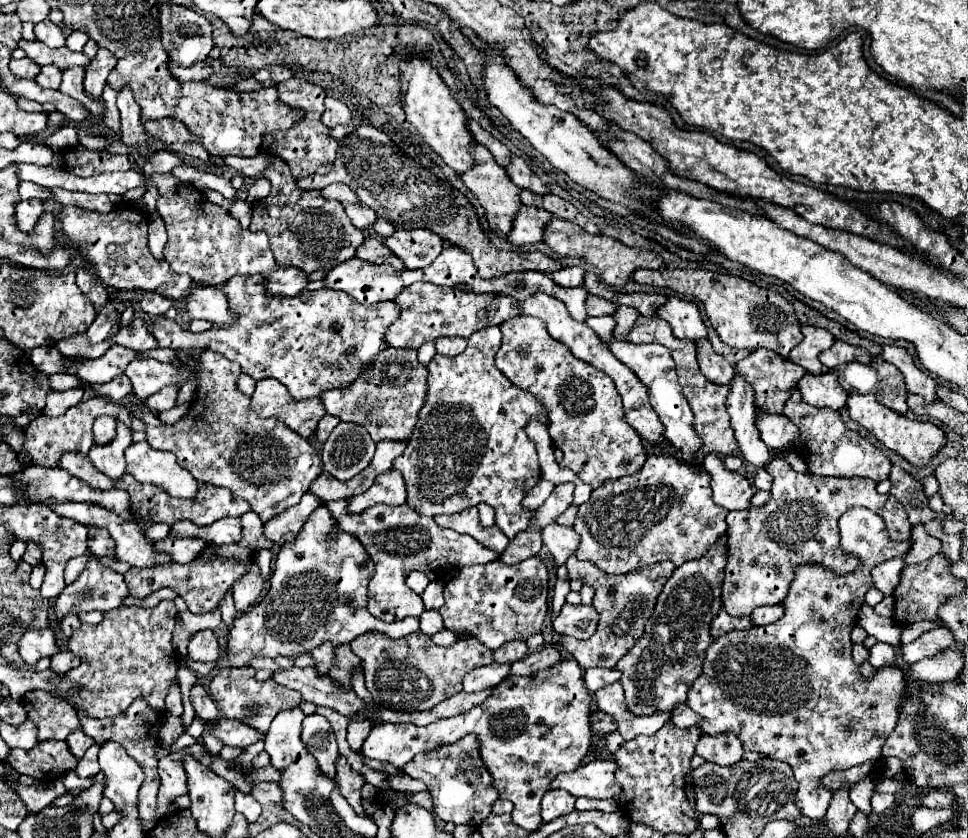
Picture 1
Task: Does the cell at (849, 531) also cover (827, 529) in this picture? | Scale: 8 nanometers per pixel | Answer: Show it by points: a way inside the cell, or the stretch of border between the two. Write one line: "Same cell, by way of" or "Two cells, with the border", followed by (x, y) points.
Two cells, with the border (858, 558), (849, 556), (842, 551), (838, 521), (850, 509), (856, 507), (864, 508)

